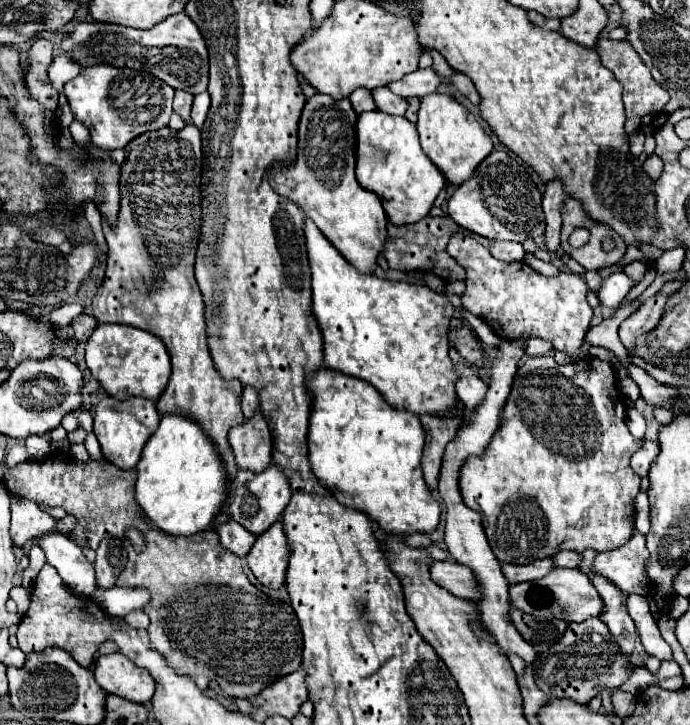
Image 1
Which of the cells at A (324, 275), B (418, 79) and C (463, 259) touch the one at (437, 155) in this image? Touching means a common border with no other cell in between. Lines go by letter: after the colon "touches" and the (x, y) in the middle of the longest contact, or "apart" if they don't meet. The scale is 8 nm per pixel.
A: apart
B: touches (427, 93)
C: apart

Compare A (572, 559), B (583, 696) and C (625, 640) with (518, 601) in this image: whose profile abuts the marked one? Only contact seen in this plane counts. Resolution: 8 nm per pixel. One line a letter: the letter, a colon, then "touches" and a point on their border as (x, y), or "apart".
A: touches (566, 567)
B: touches (583, 620)
C: touches (598, 594)

